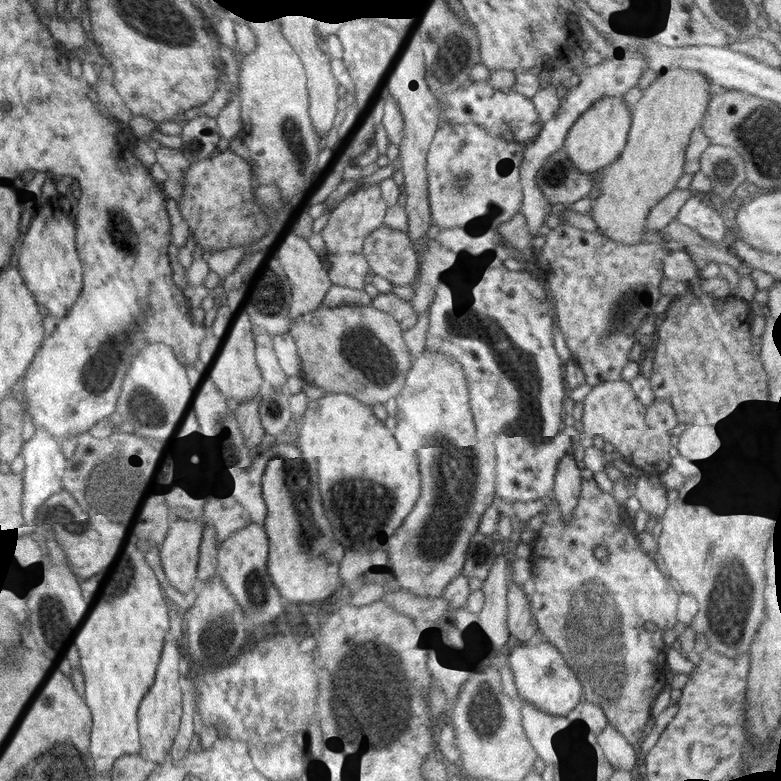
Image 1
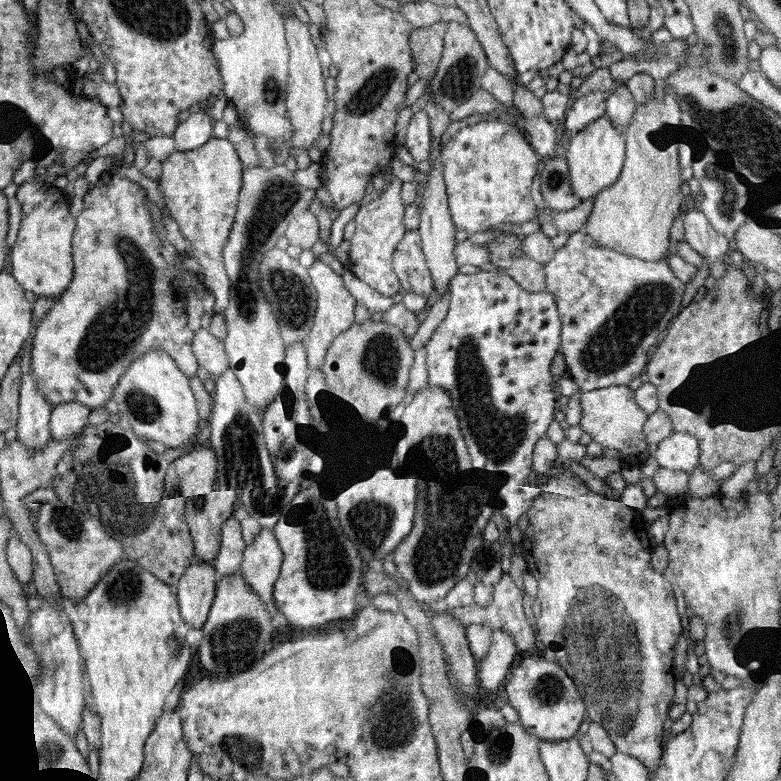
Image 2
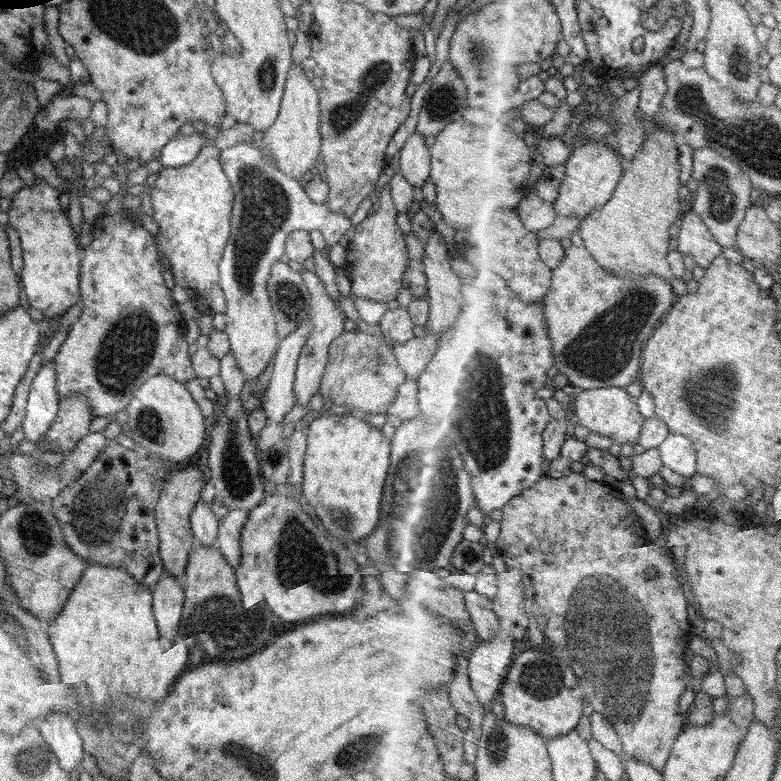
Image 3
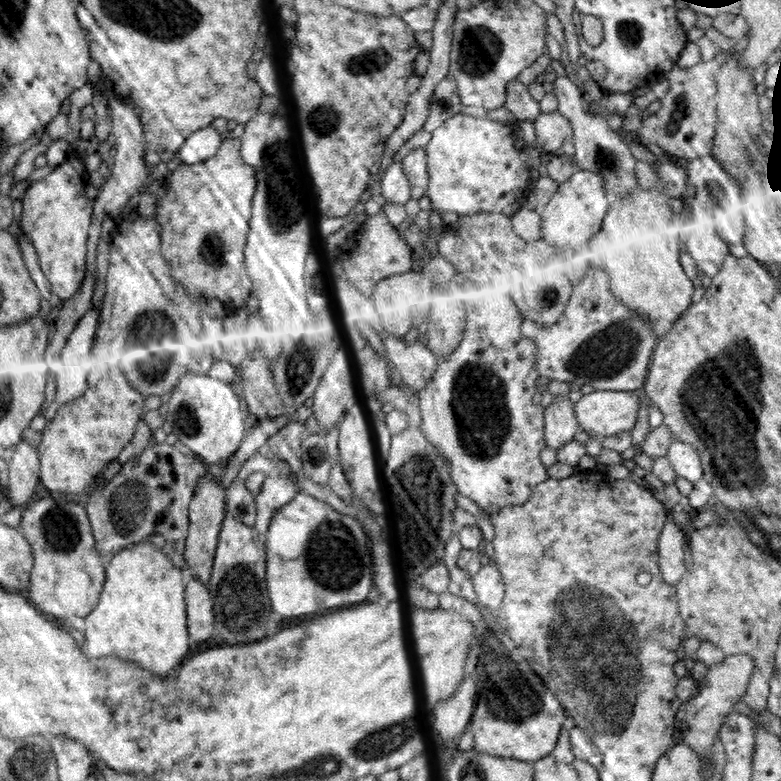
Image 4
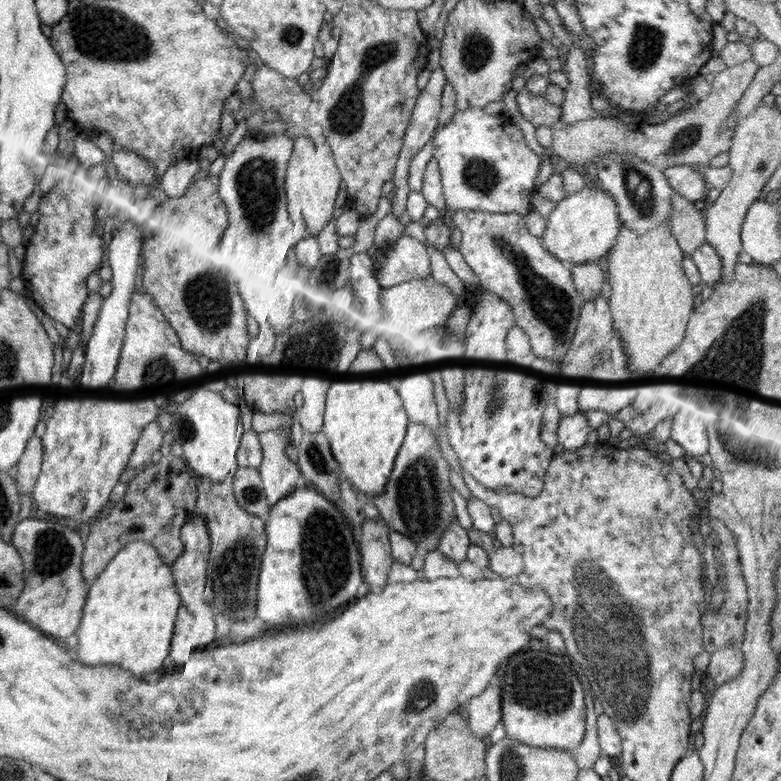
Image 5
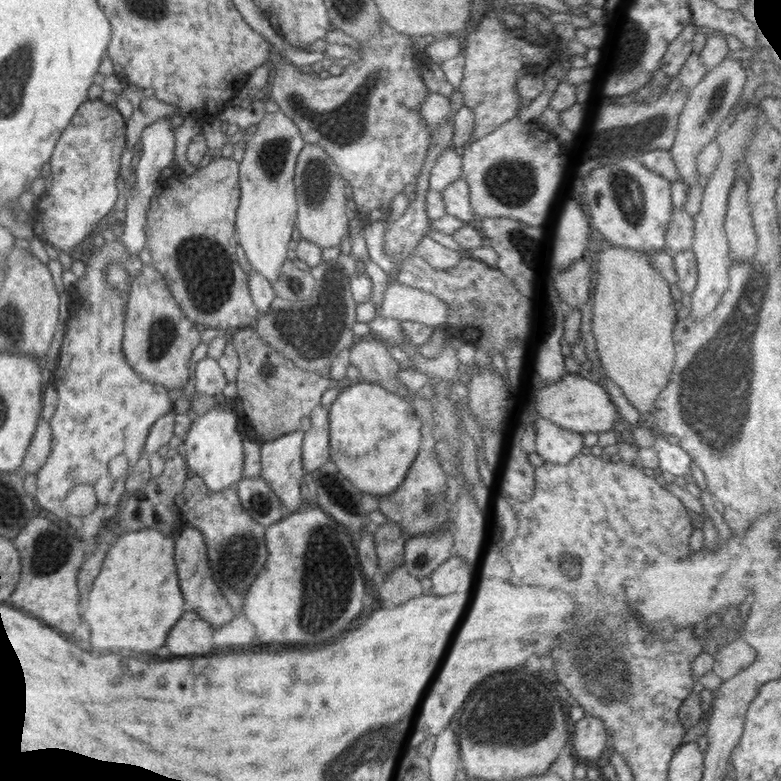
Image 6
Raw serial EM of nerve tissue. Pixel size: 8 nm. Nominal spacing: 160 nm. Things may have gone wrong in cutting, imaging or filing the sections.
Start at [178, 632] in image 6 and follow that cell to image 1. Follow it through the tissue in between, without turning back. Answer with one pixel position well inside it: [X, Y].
[179, 553]

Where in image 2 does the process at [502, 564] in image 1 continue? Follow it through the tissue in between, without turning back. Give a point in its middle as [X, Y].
[499, 663]

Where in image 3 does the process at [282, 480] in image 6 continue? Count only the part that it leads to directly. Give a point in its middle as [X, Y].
[229, 543]

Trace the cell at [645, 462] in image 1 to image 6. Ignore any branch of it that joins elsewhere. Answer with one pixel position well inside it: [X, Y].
[582, 404]

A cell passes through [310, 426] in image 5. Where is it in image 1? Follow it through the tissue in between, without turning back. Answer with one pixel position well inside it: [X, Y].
[310, 281]

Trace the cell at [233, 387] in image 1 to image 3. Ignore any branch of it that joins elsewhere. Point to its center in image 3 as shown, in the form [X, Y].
[267, 207]

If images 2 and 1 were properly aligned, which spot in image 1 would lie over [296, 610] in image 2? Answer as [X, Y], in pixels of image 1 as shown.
[281, 590]

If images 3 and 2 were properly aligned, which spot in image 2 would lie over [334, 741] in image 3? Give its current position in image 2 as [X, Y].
[327, 743]

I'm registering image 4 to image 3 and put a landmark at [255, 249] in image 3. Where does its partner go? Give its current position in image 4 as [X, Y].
[283, 237]

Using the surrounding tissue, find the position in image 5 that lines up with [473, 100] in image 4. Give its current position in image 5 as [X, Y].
[472, 95]

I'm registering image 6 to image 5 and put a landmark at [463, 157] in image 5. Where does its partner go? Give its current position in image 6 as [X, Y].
[487, 168]

